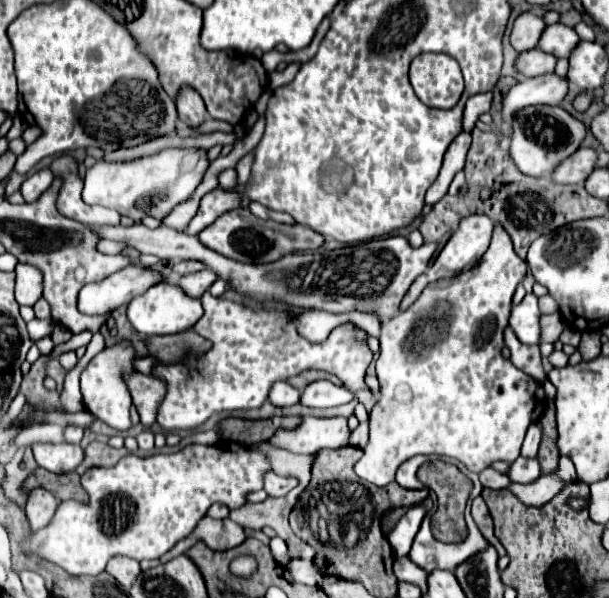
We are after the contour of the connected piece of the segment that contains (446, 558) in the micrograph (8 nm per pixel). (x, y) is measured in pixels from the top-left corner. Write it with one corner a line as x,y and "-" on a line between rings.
474,474
471,477
473,483
473,489
470,493
469,500
465,510
465,521
468,528
468,537
466,541
458,543
458,545
446,545
446,543
438,543
432,534
431,529
431,517
437,509
437,500
434,499
434,506
431,512
428,512
424,521
422,521
422,527
412,543
412,549
408,553
408,557
418,565
422,567
426,573
432,573
436,569
444,569
444,571
456,571
458,563
464,563
464,559
470,559
478,553
482,553
486,547
488,547
488,541
482,537
482,533
478,531
478,527
475,524
471,516
471,504
472,498
476,498
482,492
477,489
477,476

